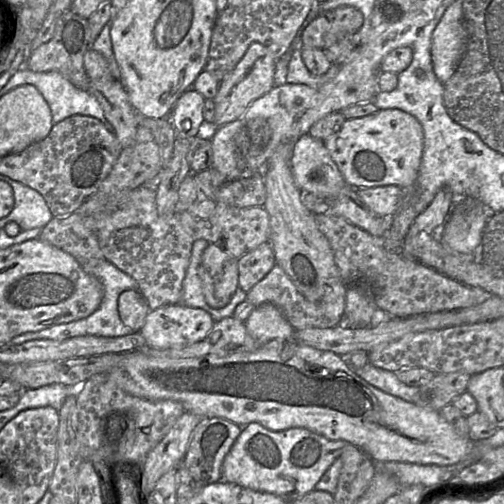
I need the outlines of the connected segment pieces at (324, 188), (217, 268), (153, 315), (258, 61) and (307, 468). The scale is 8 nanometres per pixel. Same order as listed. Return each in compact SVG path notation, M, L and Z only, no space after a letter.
M309 134L294 142L290 166L302 192L313 193L326 201L335 199L346 185L324 142Z
M213 243L202 253L198 274L205 300L212 308L226 306L239 287L238 259Z
M182 304L164 305L150 310L140 333L146 340L146 348L164 350L183 348L202 341L214 325L212 316L201 308L193 308Z
M258 42L251 43L234 70L220 82L218 92L213 99L215 104L213 125L207 131L209 125L204 121L200 127L200 133L210 133L212 129L237 120L253 101L269 92L275 86L276 63L277 60L266 47Z
M253 422L244 427L222 465L222 480L267 492L287 501L297 500L314 490L332 463L340 457L347 442L331 440L305 428L271 431Z

